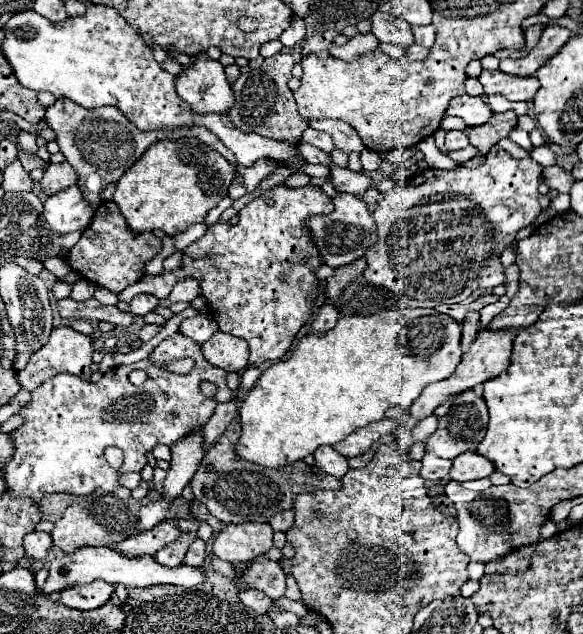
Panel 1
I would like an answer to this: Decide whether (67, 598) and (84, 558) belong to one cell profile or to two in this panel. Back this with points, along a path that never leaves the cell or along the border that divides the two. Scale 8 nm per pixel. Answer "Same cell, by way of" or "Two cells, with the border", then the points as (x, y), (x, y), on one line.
Two cells, with the border (61, 593), (61, 591), (73, 587), (83, 586), (95, 582), (97, 579), (104, 580), (104, 582), (109, 582), (110, 584), (113, 584), (115, 586)

